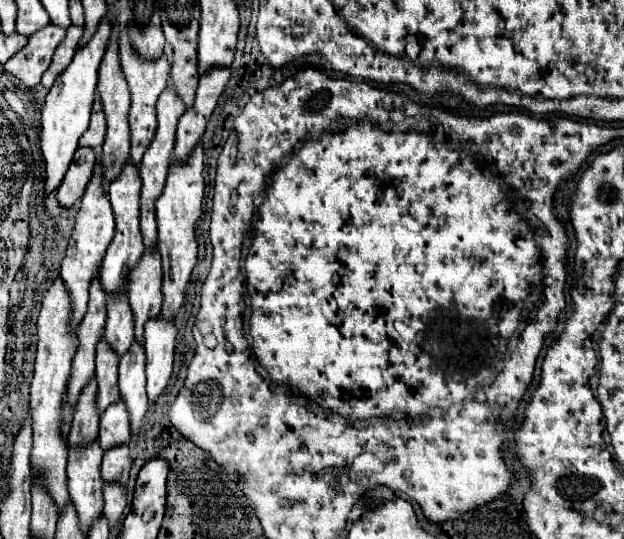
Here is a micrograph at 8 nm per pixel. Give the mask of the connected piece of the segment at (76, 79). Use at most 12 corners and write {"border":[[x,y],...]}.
{"border":[[102,19],[42,107],[46,191],[88,127],[110,39]]}

